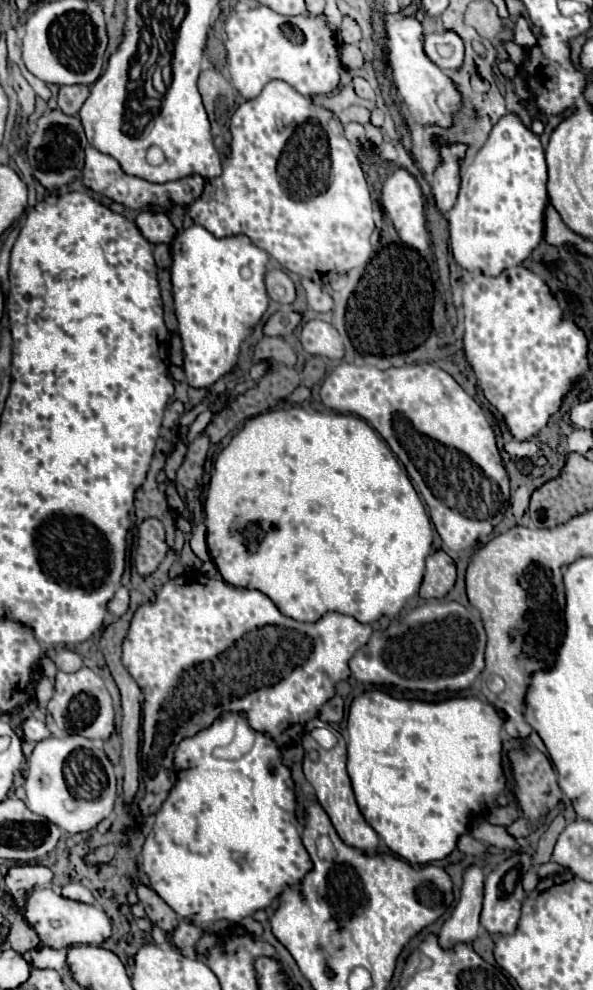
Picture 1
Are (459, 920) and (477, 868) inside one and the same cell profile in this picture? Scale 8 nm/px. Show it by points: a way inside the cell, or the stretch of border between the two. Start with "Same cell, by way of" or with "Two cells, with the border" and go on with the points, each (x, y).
Same cell, by way of (471, 894)

